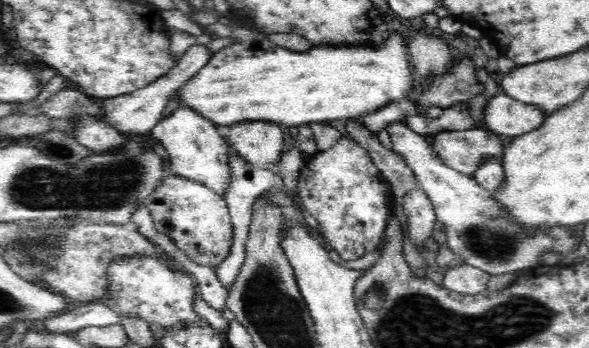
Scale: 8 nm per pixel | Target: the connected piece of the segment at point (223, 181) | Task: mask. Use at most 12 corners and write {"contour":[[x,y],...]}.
{"contour":[[190,106],[161,119],[152,135],[168,175],[223,197],[230,148],[214,122]]}

